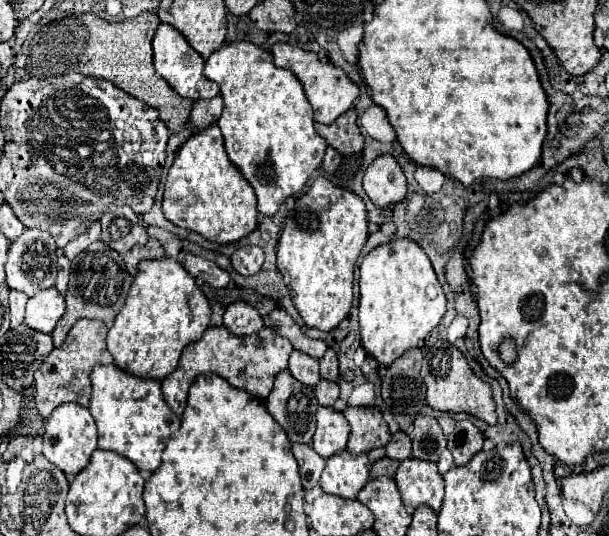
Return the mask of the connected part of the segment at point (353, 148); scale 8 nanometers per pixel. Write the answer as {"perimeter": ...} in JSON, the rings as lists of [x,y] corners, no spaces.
{"perimeter":[[[350,109],[346,113],[342,113],[334,123],[330,125],[320,125],[316,123],[316,133],[320,137],[326,139],[326,143],[330,147],[334,147],[340,155],[348,157],[348,155],[356,155],[362,151],[364,147],[364,137],[356,125],[356,111]]]}

